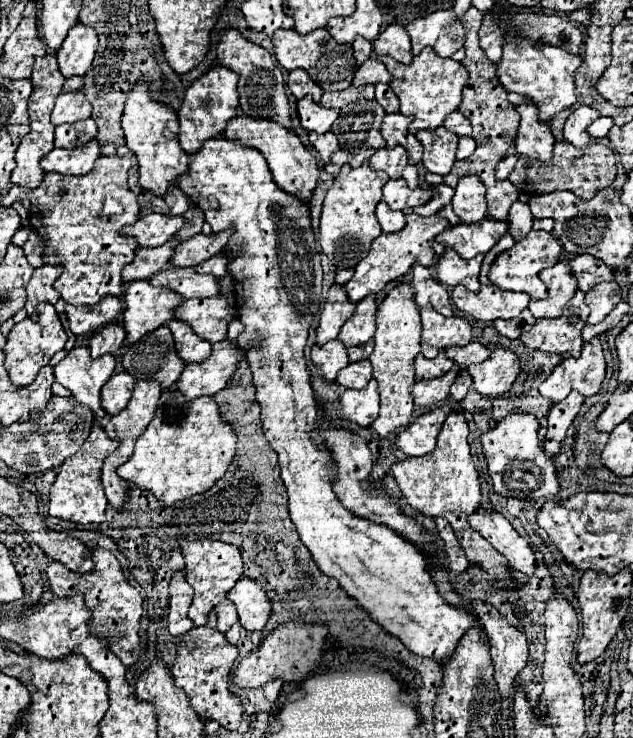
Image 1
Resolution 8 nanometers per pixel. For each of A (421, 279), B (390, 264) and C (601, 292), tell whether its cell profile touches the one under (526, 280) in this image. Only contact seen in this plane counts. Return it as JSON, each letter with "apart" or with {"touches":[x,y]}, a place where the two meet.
{"A":"apart","B":"apart","C":"apart"}

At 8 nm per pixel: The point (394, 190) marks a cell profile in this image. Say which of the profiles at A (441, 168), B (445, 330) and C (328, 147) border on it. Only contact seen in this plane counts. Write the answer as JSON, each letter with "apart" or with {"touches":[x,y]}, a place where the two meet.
{"A":"apart","B":"apart","C":"apart"}

